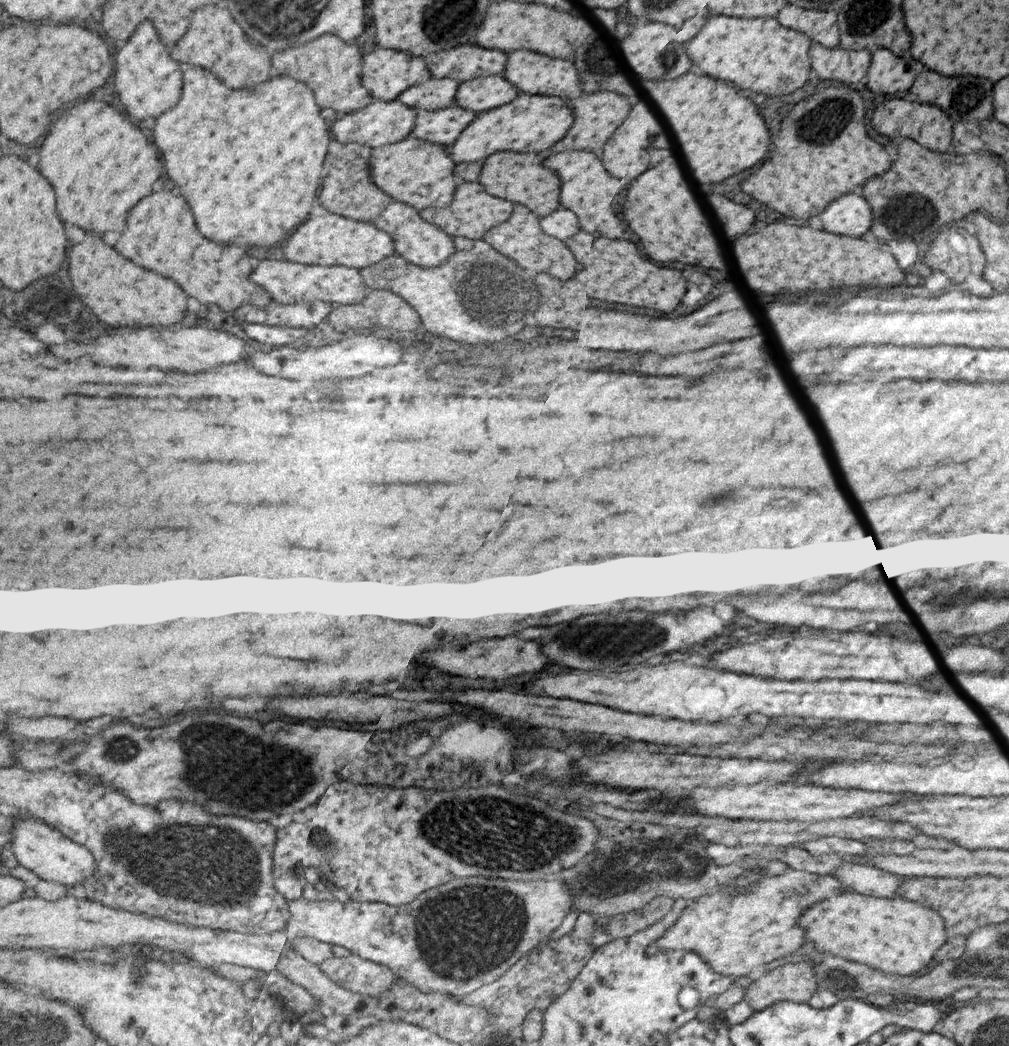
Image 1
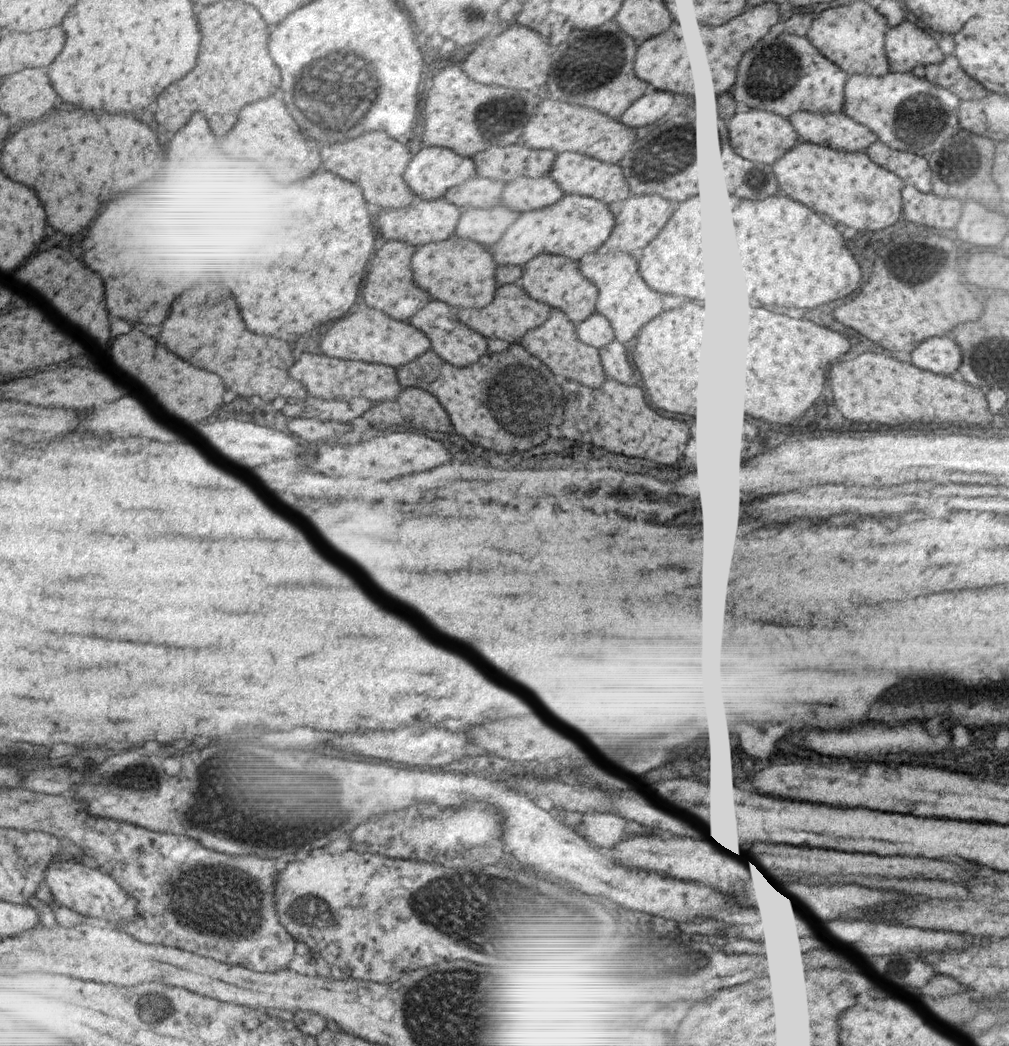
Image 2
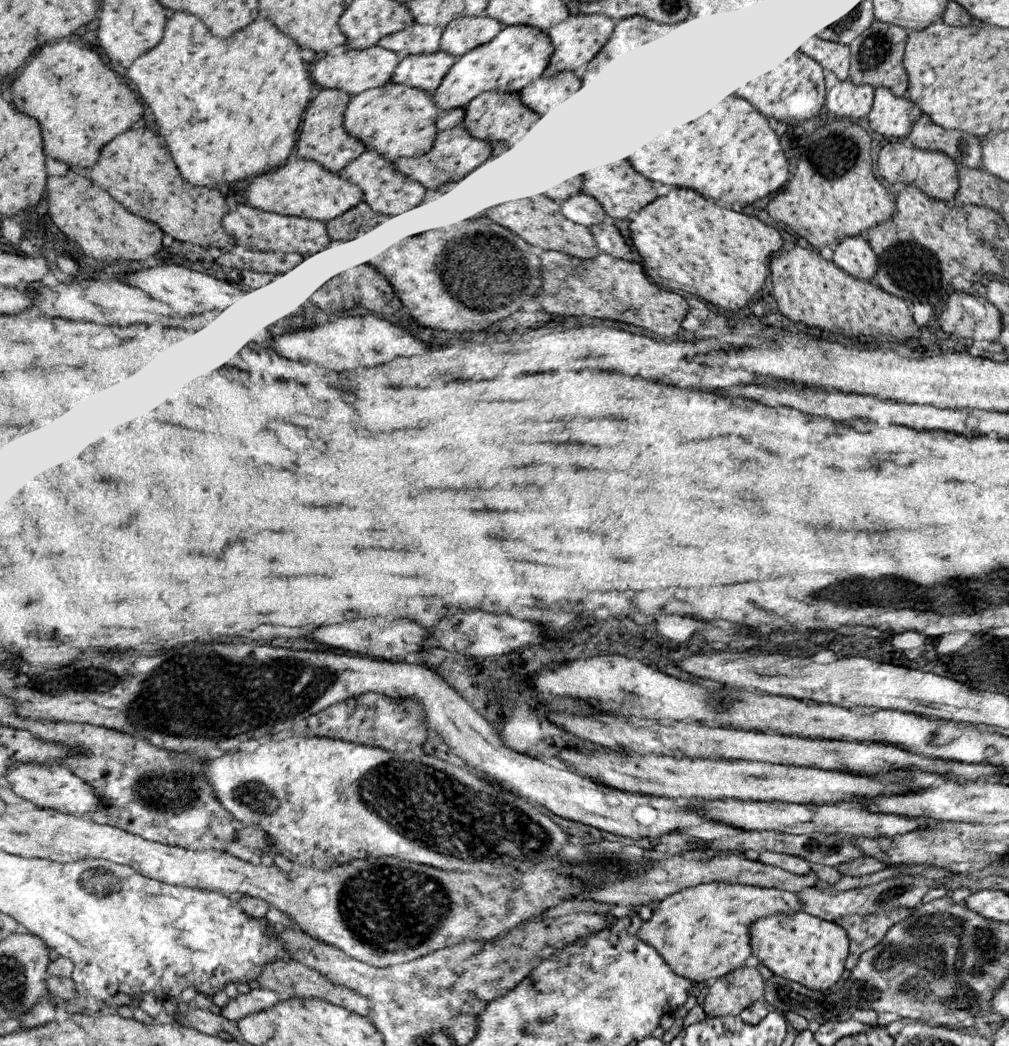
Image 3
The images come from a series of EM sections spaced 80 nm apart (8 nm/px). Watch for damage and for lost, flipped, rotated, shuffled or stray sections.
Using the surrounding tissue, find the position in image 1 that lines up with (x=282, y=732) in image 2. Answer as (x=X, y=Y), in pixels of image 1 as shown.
(x=252, y=701)

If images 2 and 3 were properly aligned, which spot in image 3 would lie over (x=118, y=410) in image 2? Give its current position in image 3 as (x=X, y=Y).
(x=29, y=291)

